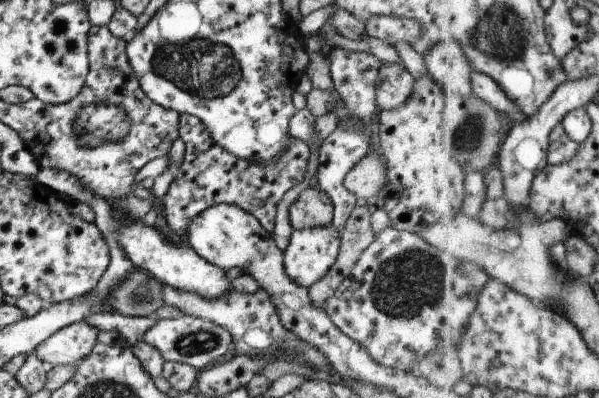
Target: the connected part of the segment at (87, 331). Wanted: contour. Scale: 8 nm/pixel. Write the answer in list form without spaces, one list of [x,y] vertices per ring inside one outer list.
[[[86,320],[64,326],[46,341],[43,341],[34,353],[47,367],[76,364],[83,361],[96,345],[96,336],[100,330]]]

